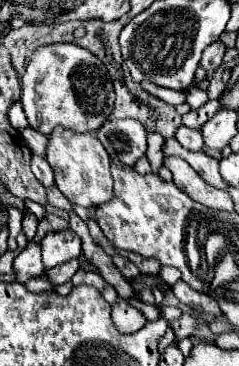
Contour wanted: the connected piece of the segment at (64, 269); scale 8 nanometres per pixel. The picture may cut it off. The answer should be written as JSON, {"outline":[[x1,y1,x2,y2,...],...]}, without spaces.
{"outline":[[74,258,74,260,64,262,64,264,60,264,60,266,46,270,46,276,50,278,52,284,64,284,64,282,70,282,72,274,79,268,80,265,78,259]]}

